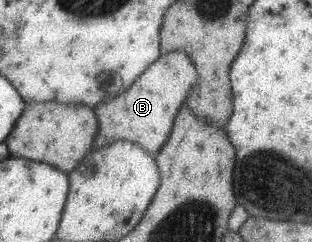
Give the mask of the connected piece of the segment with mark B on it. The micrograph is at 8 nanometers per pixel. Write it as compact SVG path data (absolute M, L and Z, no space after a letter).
M166 52L164 56L158 56L132 82L130 88L94 106L98 132L94 136L92 148L102 148L116 140L130 140L142 146L144 152L156 155L154 152L166 144L174 114L178 108L185 106L186 96L192 90L192 84L196 84L196 78L196 70L184 52Z

